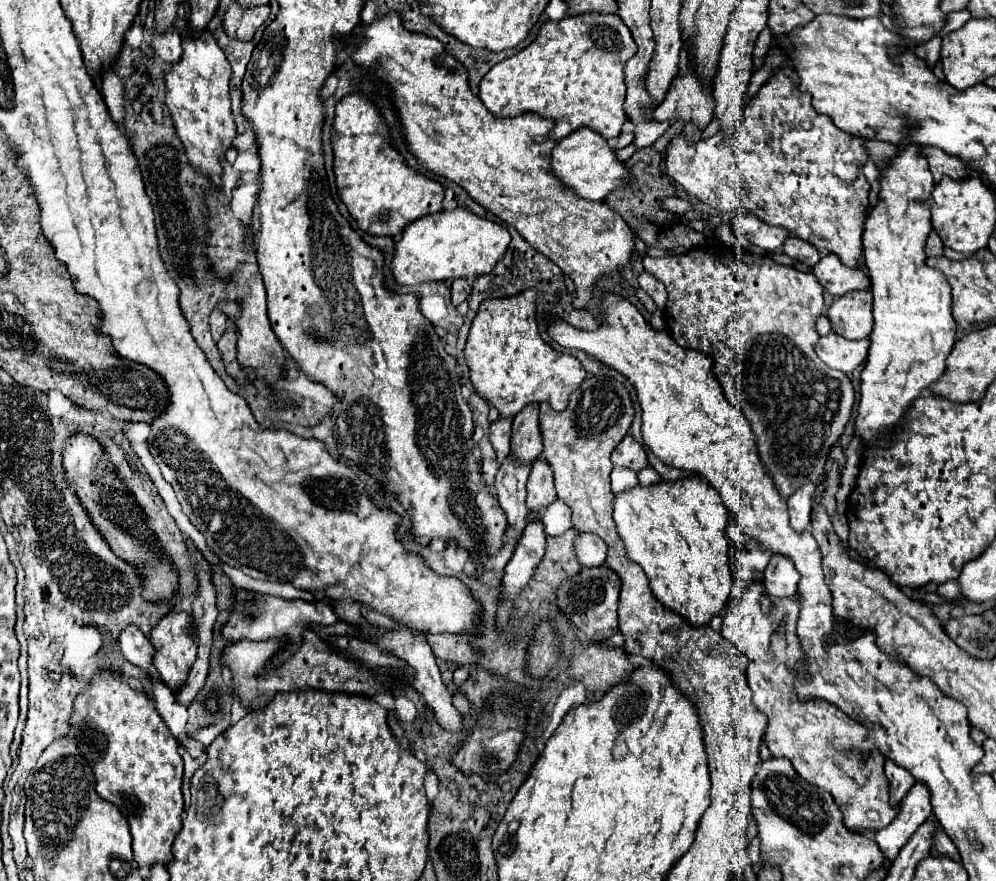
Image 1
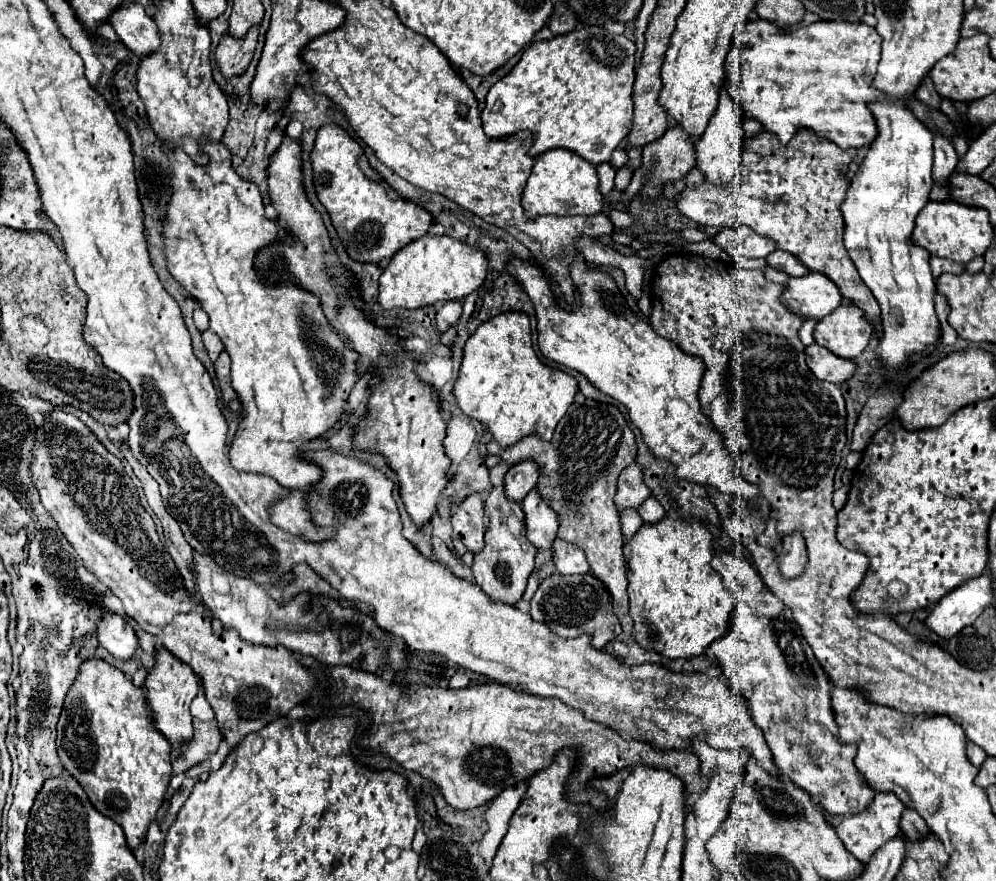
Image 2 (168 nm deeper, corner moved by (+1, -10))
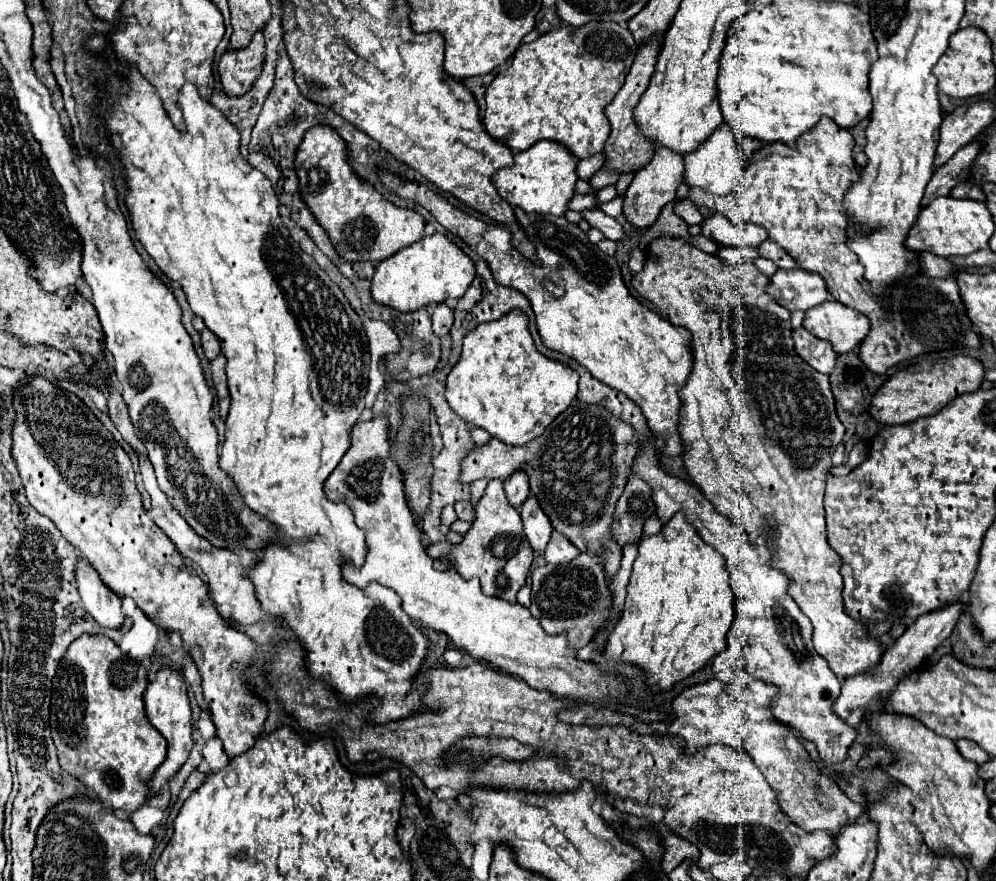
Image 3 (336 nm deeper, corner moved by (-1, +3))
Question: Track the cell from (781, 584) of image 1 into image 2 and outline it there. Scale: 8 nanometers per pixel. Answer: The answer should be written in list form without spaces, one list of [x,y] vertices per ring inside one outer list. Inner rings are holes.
[[[786,534],[782,538],[782,550],[778,550],[778,566],[784,578],[798,578],[806,568],[806,544],[804,538],[796,534]]]

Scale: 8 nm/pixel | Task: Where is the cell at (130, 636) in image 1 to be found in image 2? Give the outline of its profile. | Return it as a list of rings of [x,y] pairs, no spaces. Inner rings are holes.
[[[104,614],[98,624],[98,640],[118,660],[132,660],[138,650],[138,638],[132,626],[116,614]]]

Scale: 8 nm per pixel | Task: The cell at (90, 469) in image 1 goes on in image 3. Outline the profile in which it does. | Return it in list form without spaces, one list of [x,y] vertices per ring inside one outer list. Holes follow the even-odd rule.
[[[32,375],[22,381],[12,391],[12,403],[16,411],[12,425],[12,457],[16,461],[28,503],[40,515],[48,517],[60,529],[60,533],[80,549],[82,557],[90,561],[110,589],[132,597],[138,609],[142,609],[144,615],[150,617],[160,629],[182,637],[200,671],[204,699],[210,705],[212,723],[224,743],[228,759],[252,749],[256,737],[262,735],[264,721],[268,717],[266,705],[254,697],[246,685],[248,665],[256,645],[250,637],[232,629],[232,625],[220,617],[212,599],[208,597],[208,585],[192,567],[184,563],[172,541],[154,525],[154,521],[144,515],[144,505],[134,485],[134,469],[128,453],[118,445],[112,433],[96,419],[82,399],[60,389],[42,375]]]

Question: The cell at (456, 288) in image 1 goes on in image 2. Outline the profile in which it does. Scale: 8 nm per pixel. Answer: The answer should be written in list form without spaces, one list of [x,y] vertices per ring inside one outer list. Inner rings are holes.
[[[446,302],[446,304],[438,310],[438,314],[436,314],[438,330],[440,330],[440,332],[446,332],[452,324],[456,324],[458,318],[460,318],[460,312],[462,312],[460,302]]]

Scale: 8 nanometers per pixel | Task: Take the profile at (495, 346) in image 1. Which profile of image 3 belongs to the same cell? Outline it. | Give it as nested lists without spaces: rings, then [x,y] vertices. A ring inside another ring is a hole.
[[[522,311],[508,313],[500,321],[478,325],[468,333],[460,359],[446,379],[446,401],[452,411],[506,445],[524,445],[542,435],[568,409],[576,393],[576,371],[538,353]]]

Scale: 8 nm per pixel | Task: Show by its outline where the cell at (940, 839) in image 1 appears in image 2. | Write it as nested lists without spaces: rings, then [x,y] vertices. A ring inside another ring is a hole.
[[[912,808],[904,810],[904,814],[900,818],[900,830],[904,830],[912,842],[920,842],[930,834],[930,828],[926,826],[926,822]]]

